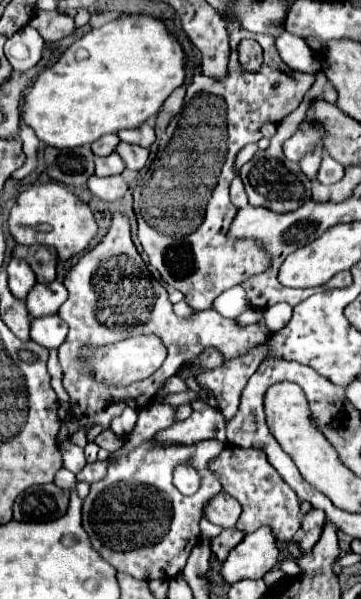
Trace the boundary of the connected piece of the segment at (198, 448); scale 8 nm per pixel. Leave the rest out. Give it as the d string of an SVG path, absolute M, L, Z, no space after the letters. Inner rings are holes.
M217 440L169 448L153 448L151 442L145 442L131 454L121 456L109 466L103 480L91 484L89 496L83 500L83 528L91 538L91 546L95 546L117 572L147 582L175 578L199 542L203 506L221 492L221 484L207 470L207 462L223 448L225 444ZM177 464L201 470L201 486L193 496L183 496L173 486L171 480Z

